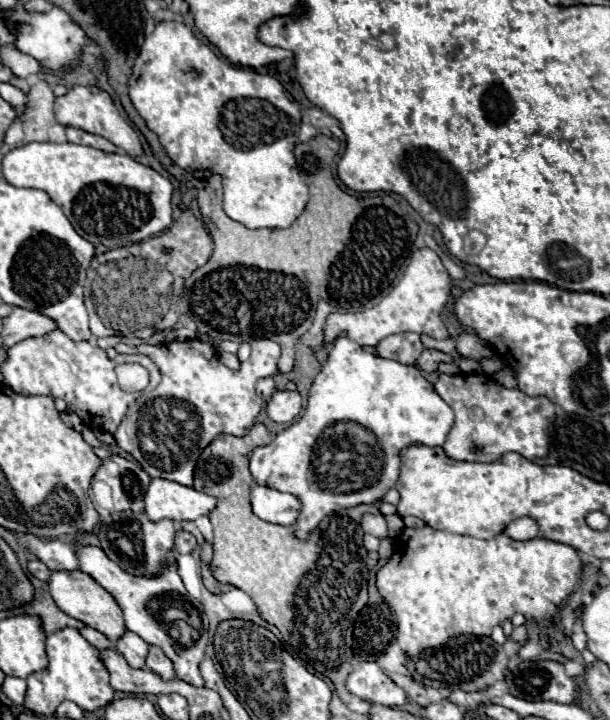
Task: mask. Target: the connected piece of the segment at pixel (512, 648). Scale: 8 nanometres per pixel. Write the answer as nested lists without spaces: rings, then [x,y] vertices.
[[[461,634],[451,638],[441,648],[427,648],[417,656],[417,666],[411,666],[411,678],[415,682],[425,682],[433,688],[449,688],[449,690],[463,690],[463,692],[475,692],[481,688],[491,686],[497,680],[505,678],[507,662],[513,654],[517,654],[519,644],[513,640],[507,640],[505,644],[495,644],[487,636],[473,636],[473,634]]]

